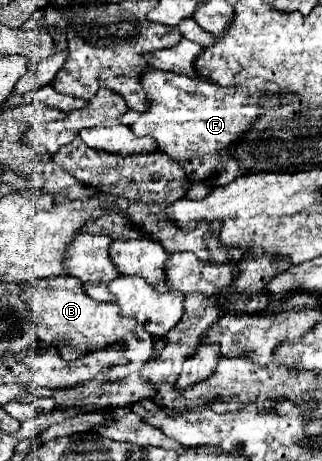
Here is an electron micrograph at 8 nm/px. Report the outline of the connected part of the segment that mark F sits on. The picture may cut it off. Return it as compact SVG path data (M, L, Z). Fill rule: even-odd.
M146 68L140 74L142 90L148 98L146 112L140 114L138 122L130 126L136 136L152 136L158 142L158 152L172 160L188 160L196 154L218 152L224 154L260 116L258 92L246 94L240 86L218 86L192 76L180 76L174 72L164 72L156 68Z

